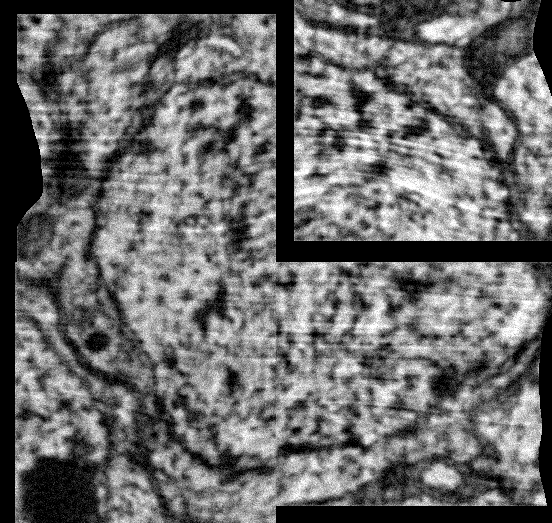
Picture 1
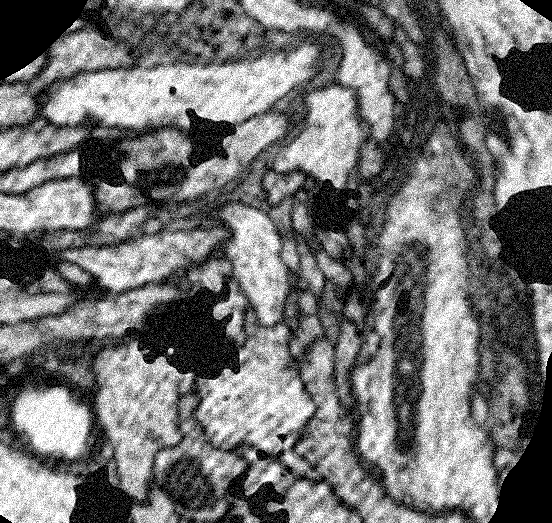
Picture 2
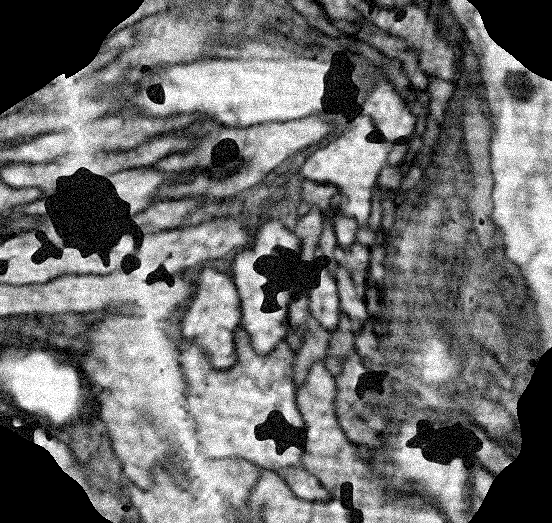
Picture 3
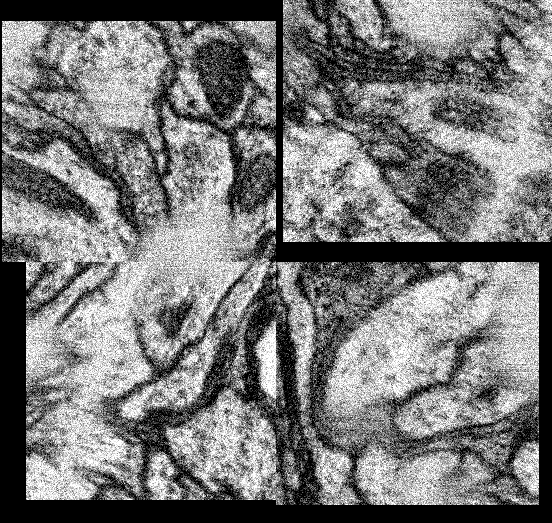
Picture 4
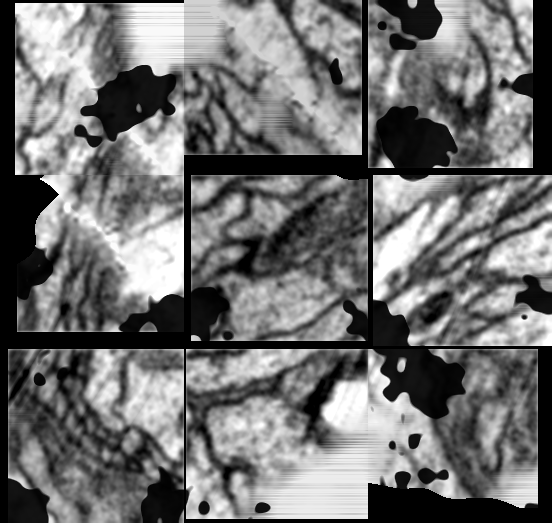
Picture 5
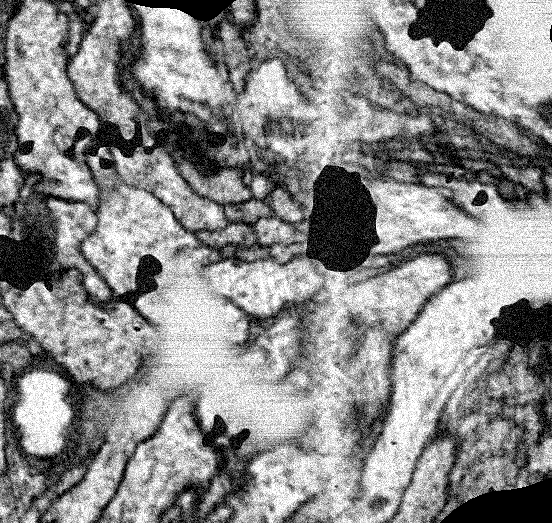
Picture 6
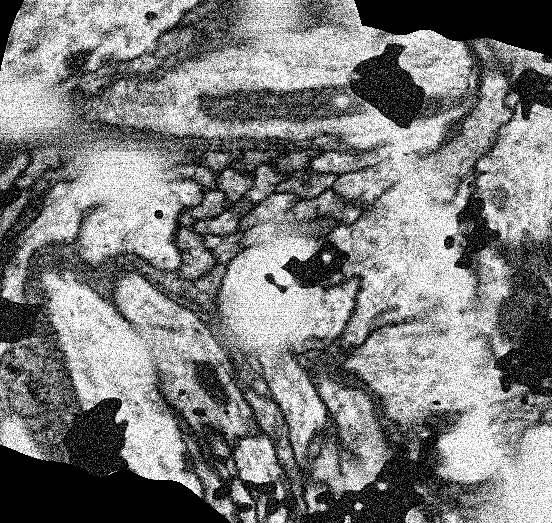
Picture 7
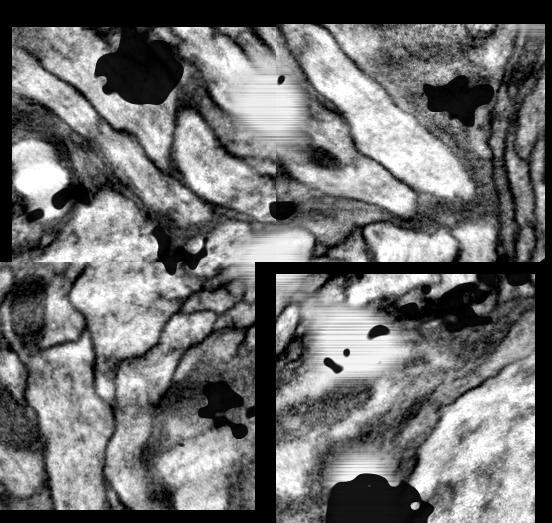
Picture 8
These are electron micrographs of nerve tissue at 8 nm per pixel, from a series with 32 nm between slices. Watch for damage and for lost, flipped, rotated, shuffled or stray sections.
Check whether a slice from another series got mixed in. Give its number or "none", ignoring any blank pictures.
1

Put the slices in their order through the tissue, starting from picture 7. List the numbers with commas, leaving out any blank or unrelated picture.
7, 2, 4, 8, 6, 3, 5

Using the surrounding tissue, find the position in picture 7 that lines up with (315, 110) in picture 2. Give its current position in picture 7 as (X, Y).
(108, 246)

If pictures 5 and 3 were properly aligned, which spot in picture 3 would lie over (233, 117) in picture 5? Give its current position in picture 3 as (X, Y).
(337, 302)

